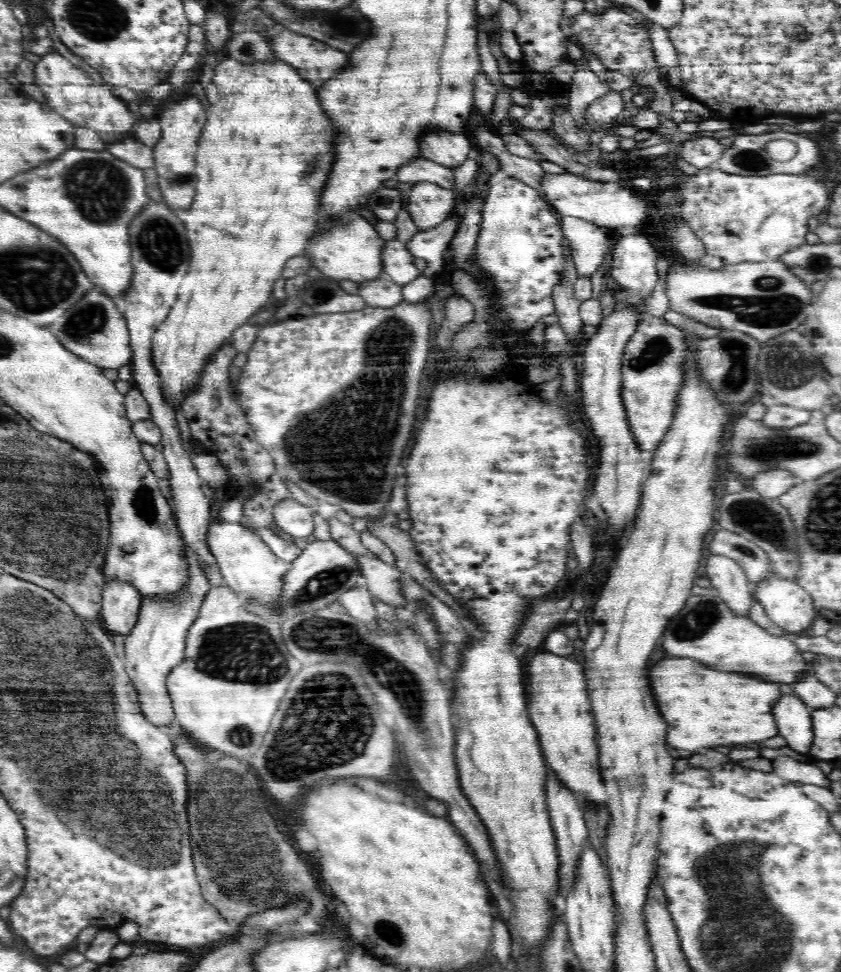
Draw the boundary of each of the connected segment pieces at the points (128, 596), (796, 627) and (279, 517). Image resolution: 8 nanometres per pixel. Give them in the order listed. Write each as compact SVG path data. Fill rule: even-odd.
M107 581L101 596L101 626L110 634L127 636L138 622L141 604L140 593L122 581Z
M774 576L770 580L763 581L754 590L754 594L758 597L760 605L764 607L772 623L789 633L806 632L817 617L812 597L796 582Z
M281 501L273 510L278 528L285 537L309 538L314 532L313 507L302 505L298 501Z

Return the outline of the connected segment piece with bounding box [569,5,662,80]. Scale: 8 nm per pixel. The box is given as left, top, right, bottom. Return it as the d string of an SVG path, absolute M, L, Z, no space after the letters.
M608 6L604 11L598 12L597 14L590 13L584 10L583 13L578 14L571 19L570 37L572 37L572 43L578 45L578 48L583 52L584 49L590 49L601 63L604 65L606 70L617 71L630 76L633 80L633 76L639 72L650 72L655 70L659 78L660 71L659 68L662 66L656 61L654 57L654 51L652 51L652 41L648 37L648 29L643 27L641 22L634 20L623 10L620 10L618 6Z

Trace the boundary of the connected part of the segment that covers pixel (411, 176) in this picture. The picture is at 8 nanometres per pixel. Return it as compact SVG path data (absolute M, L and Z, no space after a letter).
M421 157L418 161L412 161L410 166L404 166L404 170L400 170L396 180L410 184L431 182L452 191L454 190L454 171L454 169Z

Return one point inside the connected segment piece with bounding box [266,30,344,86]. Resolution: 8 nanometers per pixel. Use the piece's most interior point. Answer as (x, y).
(314, 61)

